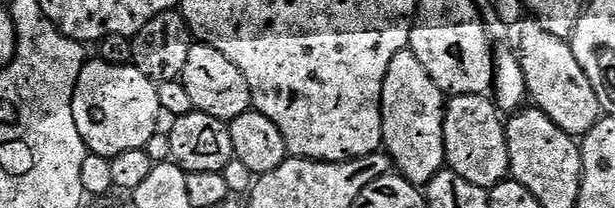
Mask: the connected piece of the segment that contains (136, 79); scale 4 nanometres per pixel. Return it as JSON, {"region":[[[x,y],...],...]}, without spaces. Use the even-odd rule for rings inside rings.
{"region":[[[91,60],[84,64],[75,84],[73,119],[92,154],[112,158],[121,155],[121,151],[146,149],[160,128],[159,115],[158,84],[141,75],[134,65]]]}

